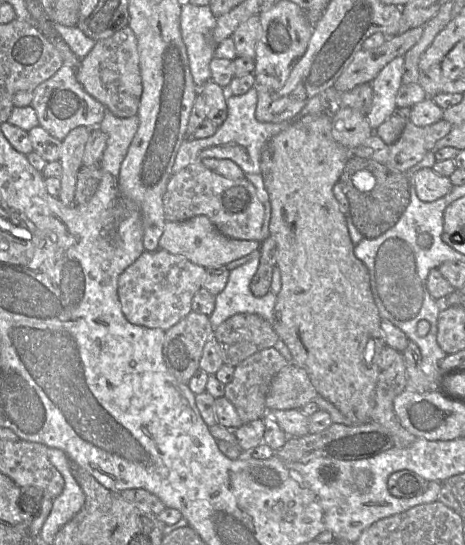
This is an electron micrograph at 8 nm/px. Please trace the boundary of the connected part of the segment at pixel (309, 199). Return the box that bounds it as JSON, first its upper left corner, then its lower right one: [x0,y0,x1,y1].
[260,112,387,424]

